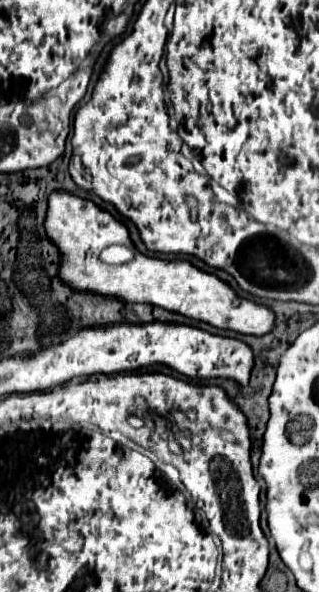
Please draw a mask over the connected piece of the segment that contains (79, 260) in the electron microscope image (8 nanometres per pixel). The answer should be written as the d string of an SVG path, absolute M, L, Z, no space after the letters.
M56 191L50 195L48 199L48 213L44 219L44 229L48 239L58 247L60 251L60 281L64 281L66 287L72 287L74 291L82 291L82 293L94 293L94 295L102 295L102 297L114 297L114 299L122 299L124 303L148 303L154 307L162 307L166 311L172 313L180 313L184 317L190 317L194 321L204 321L210 323L216 329L226 329L226 331L236 331L236 333L244 333L244 335L266 335L272 327L274 327L274 315L272 311L268 311L268 307L264 305L256 305L248 299L240 299L226 283L222 283L216 275L204 273L200 269L196 269L194 265L190 265L188 261L164 261L156 258L147 257L139 252L135 253L132 261L126 265L106 265L98 259L100 251L106 249L108 245L114 243L122 243L122 245L132 245L126 227L114 219L108 211L102 211L100 207L96 207L90 201L82 201L78 197L72 197L64 191Z

